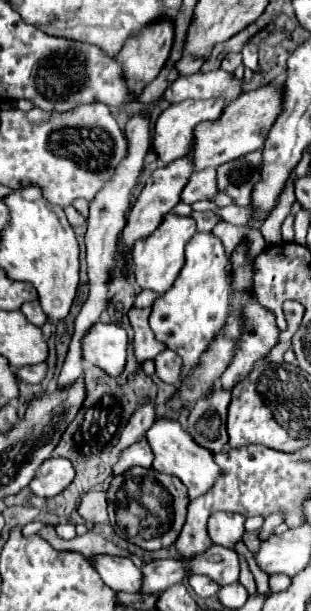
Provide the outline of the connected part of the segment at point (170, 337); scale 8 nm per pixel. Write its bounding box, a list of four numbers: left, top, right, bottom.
[150,233,230,377]

